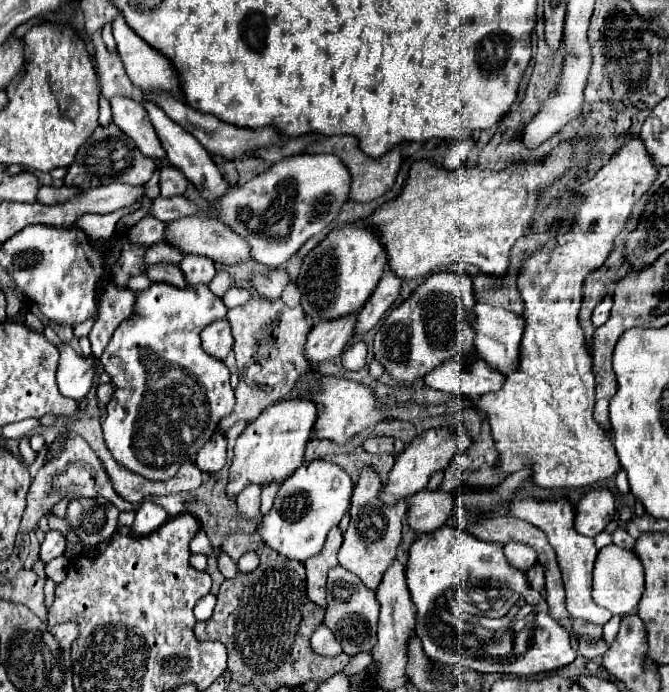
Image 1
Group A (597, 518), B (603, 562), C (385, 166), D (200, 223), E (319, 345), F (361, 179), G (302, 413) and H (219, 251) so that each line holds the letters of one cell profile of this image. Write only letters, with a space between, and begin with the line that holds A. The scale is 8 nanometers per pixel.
A
B
C F
D H
E
G

